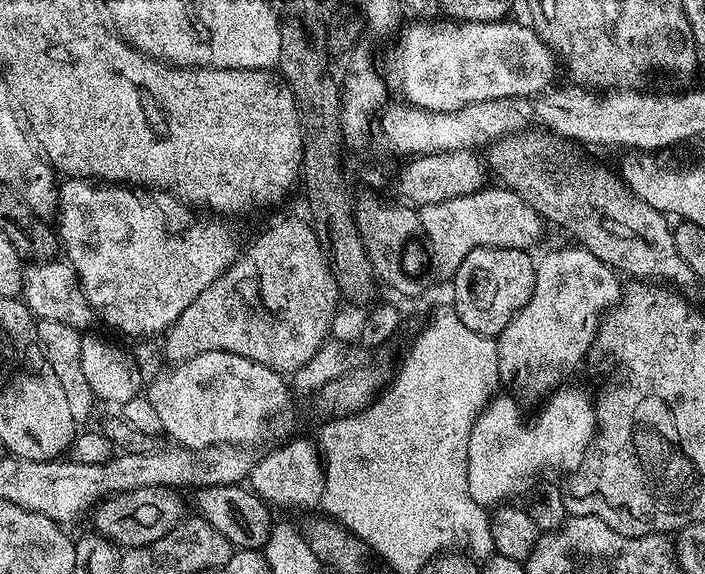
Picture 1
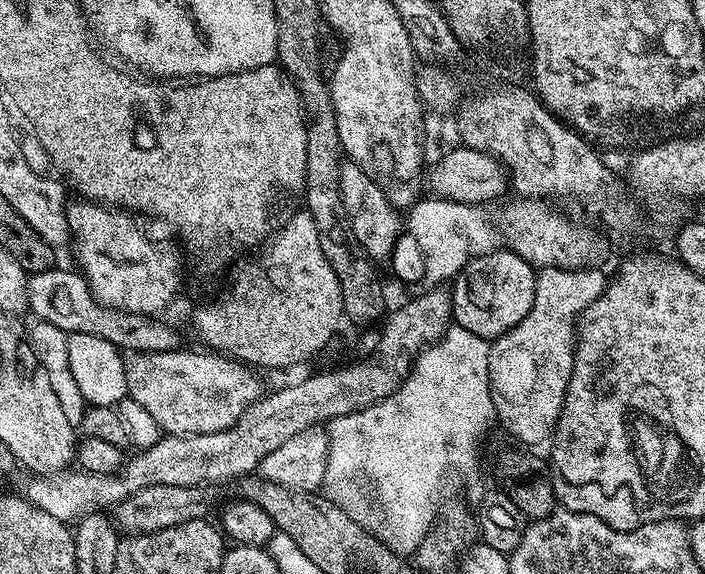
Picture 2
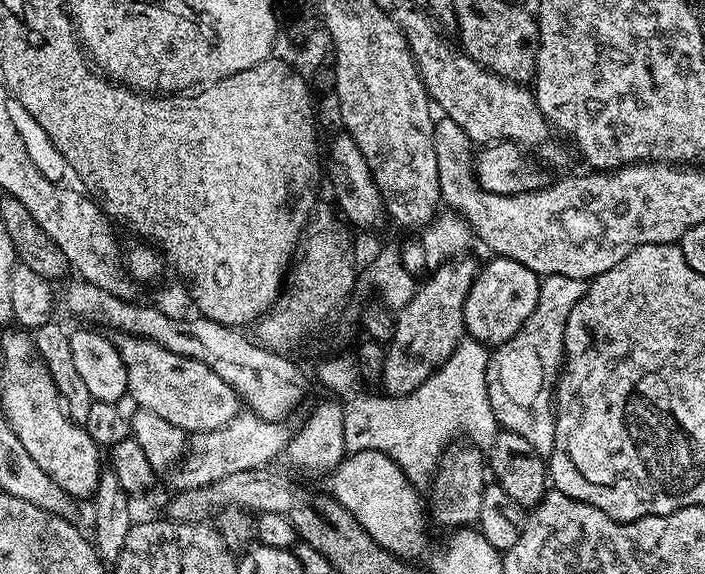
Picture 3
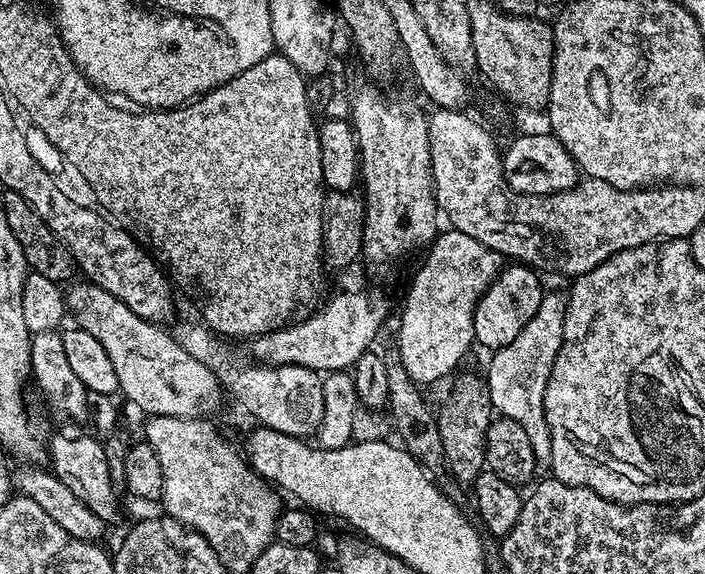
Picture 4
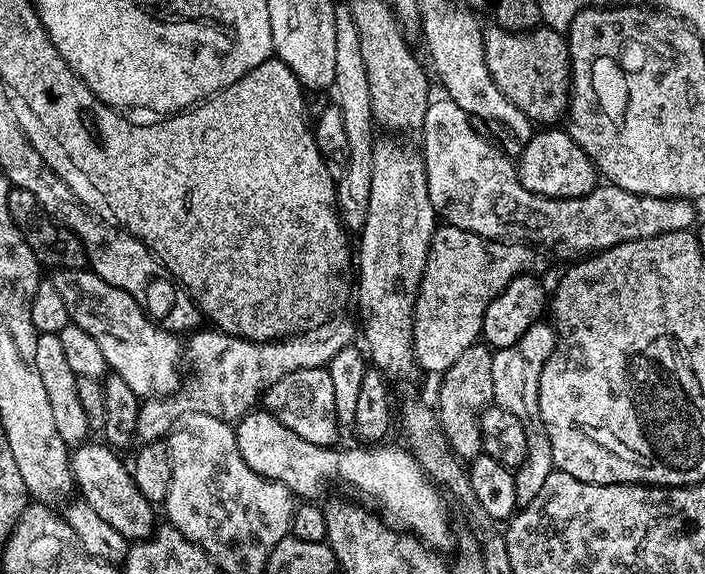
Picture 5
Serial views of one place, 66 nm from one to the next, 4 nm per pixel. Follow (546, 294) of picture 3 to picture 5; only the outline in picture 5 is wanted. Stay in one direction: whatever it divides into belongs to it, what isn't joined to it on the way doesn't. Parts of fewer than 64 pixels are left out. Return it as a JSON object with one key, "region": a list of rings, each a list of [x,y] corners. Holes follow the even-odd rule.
{"region":[[[537,322],[514,342],[514,346],[499,349],[492,358],[492,377],[494,378],[493,401],[499,407],[510,410],[510,414],[524,418],[526,430],[526,446],[528,453],[520,467],[515,469],[518,505],[534,502],[538,490],[546,482],[546,478],[554,471],[550,438],[544,429],[544,423],[538,410],[538,382],[542,378],[542,366],[550,358],[556,345],[556,329],[551,323]],[[545,323],[545,324],[544,324]],[[528,412],[528,416],[526,415]]]}

